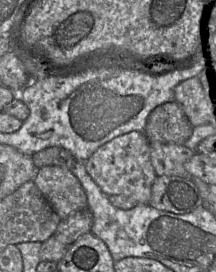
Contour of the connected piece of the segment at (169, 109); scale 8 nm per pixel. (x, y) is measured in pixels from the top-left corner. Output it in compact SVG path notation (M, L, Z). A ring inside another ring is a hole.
M171 101L156 106L149 113L143 133L149 142L185 145L192 130L180 104Z

